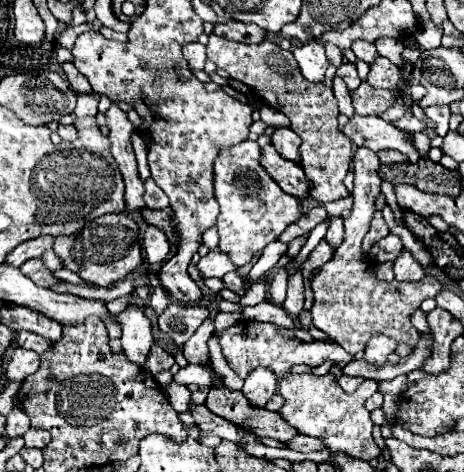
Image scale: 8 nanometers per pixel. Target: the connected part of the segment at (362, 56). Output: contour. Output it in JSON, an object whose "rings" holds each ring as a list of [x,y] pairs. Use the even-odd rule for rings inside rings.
{"rings":[[[356,40],[356,42],[352,44],[352,52],[356,54],[358,60],[364,60],[364,62],[368,62],[368,64],[372,64],[372,60],[378,56],[376,46],[370,44],[370,42],[364,42],[364,40]]]}

